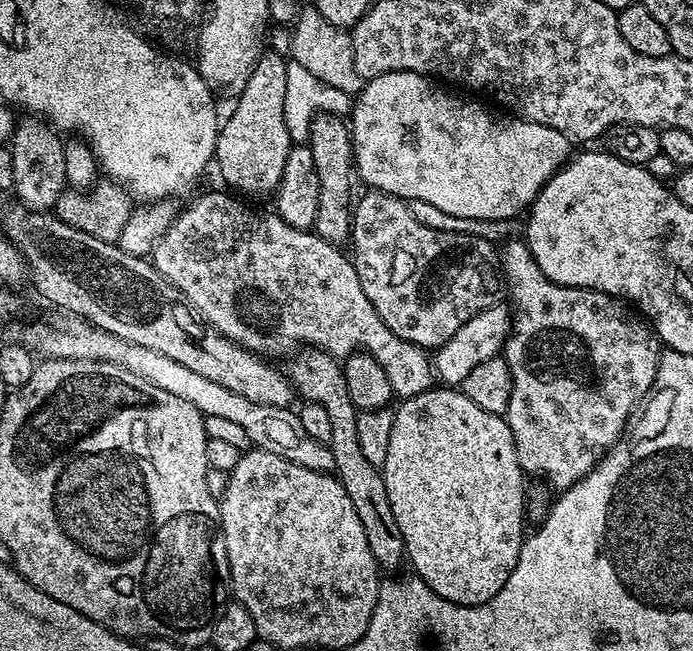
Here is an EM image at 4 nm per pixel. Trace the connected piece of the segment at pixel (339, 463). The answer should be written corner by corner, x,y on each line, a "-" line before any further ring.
304,346
299,349
296,360
286,367
286,375
293,389
304,395
305,401
322,406
330,414
331,437
328,448
332,452
334,474
342,482
358,518
362,518
362,530
366,530
366,542
370,542
370,554
374,554
381,569
396,568
406,560
402,530
398,530
398,521
390,506
390,494
386,494
386,482
383,471
371,464
362,454
358,443
358,418
354,402
350,402
350,390
346,388
346,378
341,361
324,352
321,348

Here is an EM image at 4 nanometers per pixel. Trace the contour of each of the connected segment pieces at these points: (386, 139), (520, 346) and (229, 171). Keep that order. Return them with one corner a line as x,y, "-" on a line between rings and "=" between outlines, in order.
387,72
378,78
367,81
365,86
355,97
350,109
350,131
352,133
352,159
354,161
354,172
368,183
369,189
384,192
387,196
397,196
399,200
411,202
421,200
430,202
430,206
438,206
445,214
454,214
456,218
474,218
475,220
511,220
518,217
520,211
523,213
535,202
537,194
542,186
563,168
573,155
573,141
566,134
554,130
550,126
542,126
533,120
523,119
515,114
504,114
508,116
495,116
487,112
480,104
472,100
463,100
452,92
447,92
435,79
420,75
419,72
=
512,239
503,241
504,249
500,252
508,292
512,295
510,304
518,313
502,353
512,375
506,419
518,450
518,462
525,473
529,477
548,476
556,490
563,490
587,476
621,443
620,435
632,411
633,416
637,411
636,403
643,401
656,383
662,345
647,319
637,315
621,297
593,288
567,288
550,283
527,243
=
274,51
261,53
228,120
219,127
214,157
223,180
237,193
273,193
281,182
292,141
285,122
287,59

